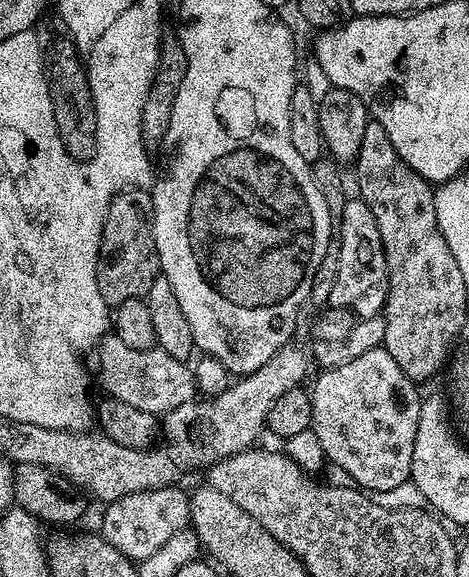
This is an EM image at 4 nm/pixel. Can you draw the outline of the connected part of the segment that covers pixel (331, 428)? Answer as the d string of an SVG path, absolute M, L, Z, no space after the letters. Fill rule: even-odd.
M383 346L365 351L360 358L342 367L322 370L318 375L319 378L314 378L315 386L309 389L312 403L310 428L314 429L321 443L324 458L330 464L349 471L356 486L364 491L388 491L410 481L413 443L417 443L417 421L421 419L423 410L420 386L405 375Z

